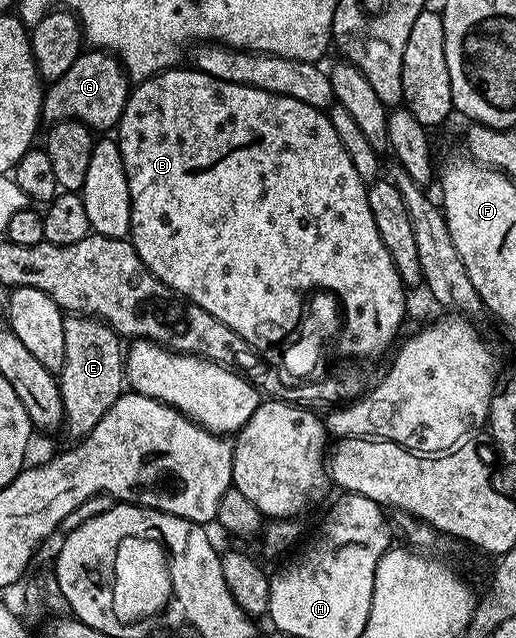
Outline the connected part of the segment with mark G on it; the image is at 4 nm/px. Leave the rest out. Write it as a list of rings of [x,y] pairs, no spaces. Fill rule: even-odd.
[[[90,48],[71,63],[71,68],[65,72],[60,79],[48,82],[41,99],[41,116],[46,122],[56,123],[58,121],[81,121],[85,126],[94,131],[113,131],[121,124],[121,116],[125,105],[129,101],[131,82],[124,65],[117,60],[112,53],[106,53],[104,49]]]

